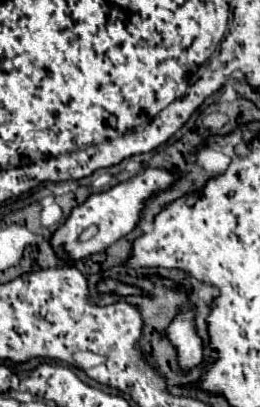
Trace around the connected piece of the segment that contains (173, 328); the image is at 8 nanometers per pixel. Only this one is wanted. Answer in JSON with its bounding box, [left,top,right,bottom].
[167,312,203,368]

